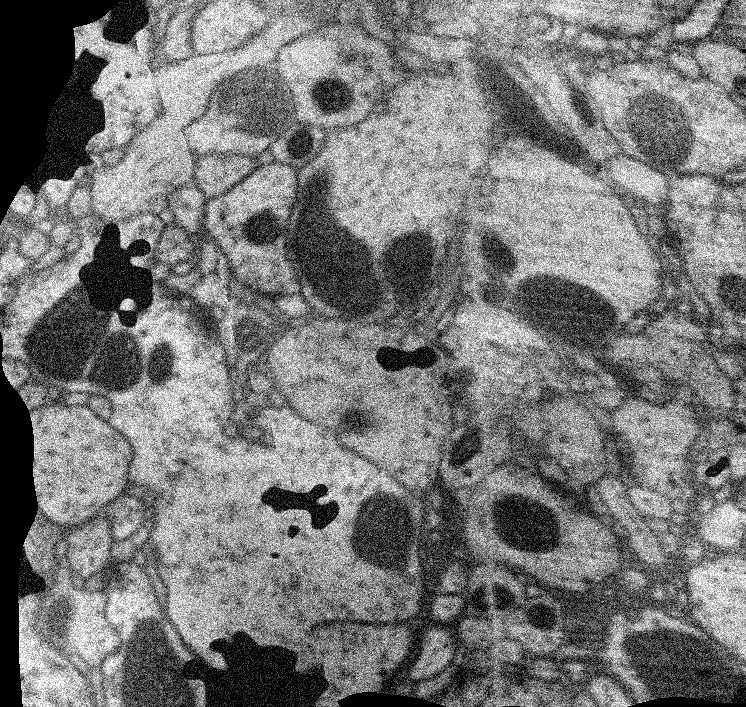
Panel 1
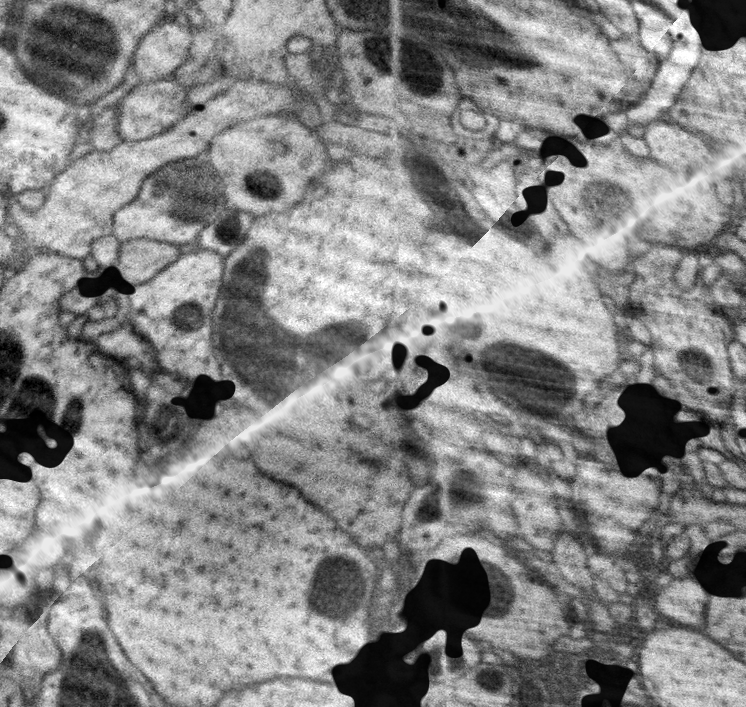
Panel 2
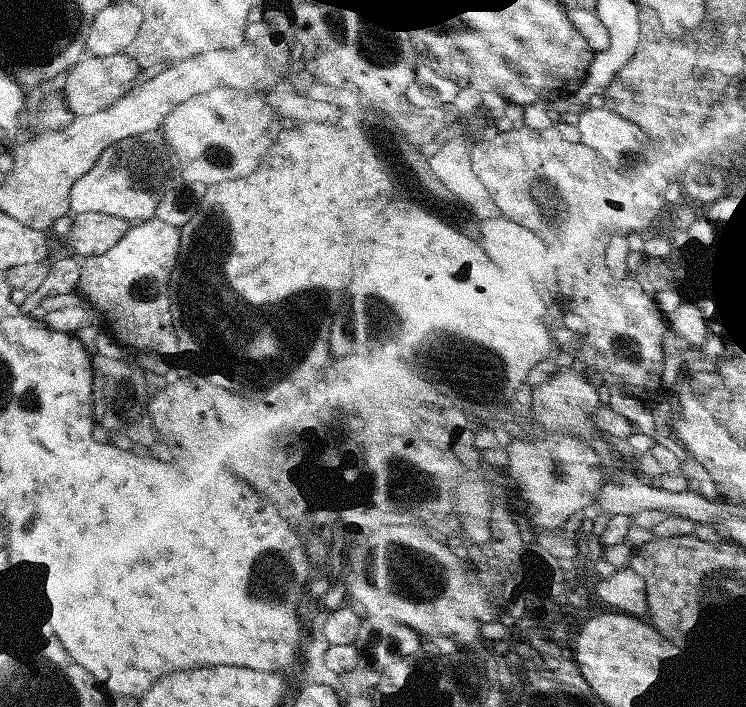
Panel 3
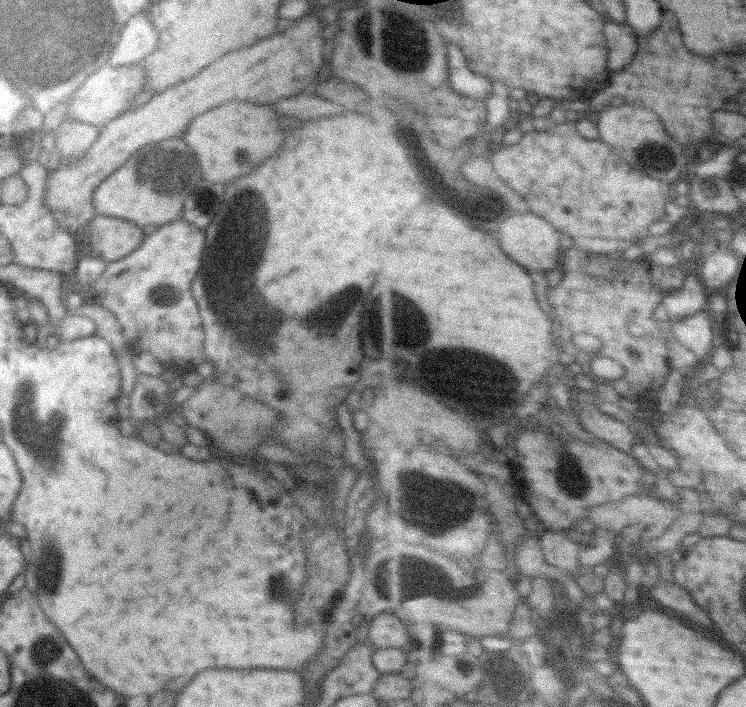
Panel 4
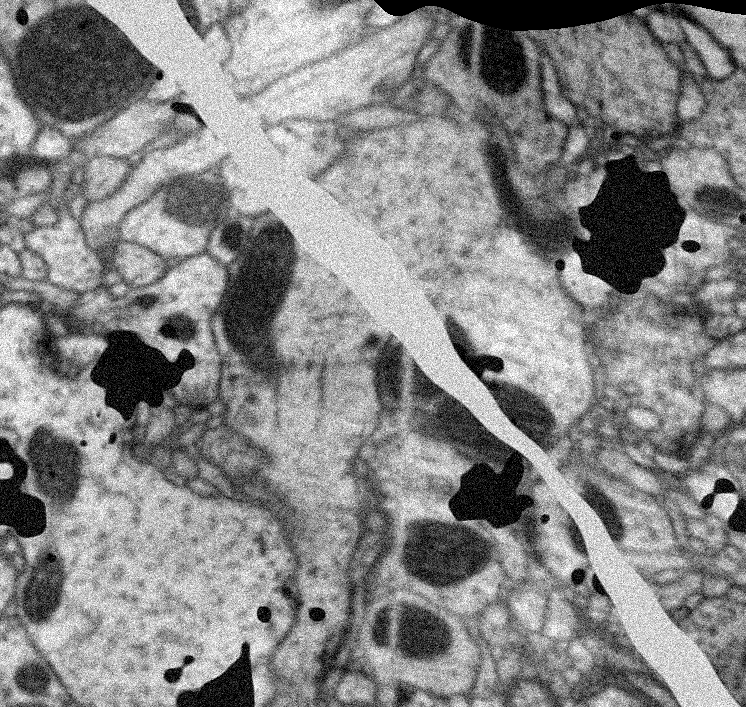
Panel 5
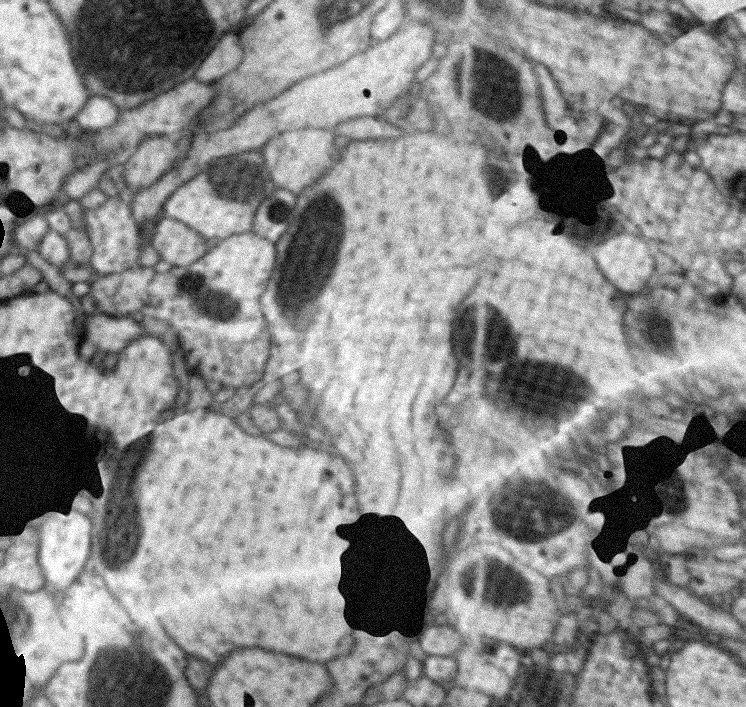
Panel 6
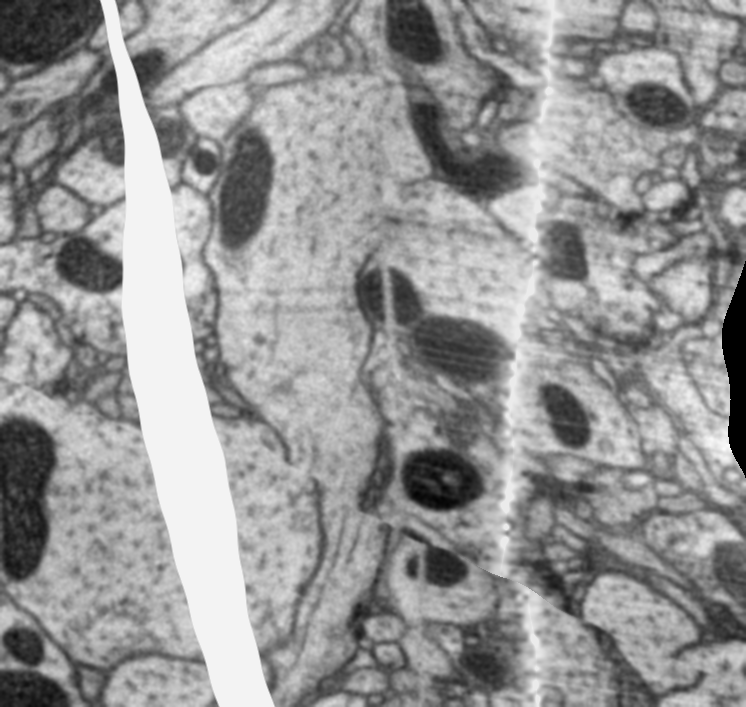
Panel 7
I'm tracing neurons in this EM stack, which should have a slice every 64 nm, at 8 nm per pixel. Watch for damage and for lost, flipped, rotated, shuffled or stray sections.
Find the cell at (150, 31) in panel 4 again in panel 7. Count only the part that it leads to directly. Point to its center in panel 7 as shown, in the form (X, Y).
(129, 19)

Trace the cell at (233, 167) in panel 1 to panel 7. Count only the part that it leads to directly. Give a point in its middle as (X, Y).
(60, 213)

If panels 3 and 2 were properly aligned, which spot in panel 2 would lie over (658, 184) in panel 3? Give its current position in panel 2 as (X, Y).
(726, 200)

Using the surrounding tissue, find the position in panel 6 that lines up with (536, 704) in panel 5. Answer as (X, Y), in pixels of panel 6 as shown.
(619, 660)

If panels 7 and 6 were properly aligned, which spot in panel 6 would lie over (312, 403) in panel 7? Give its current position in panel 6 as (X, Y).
(383, 436)

